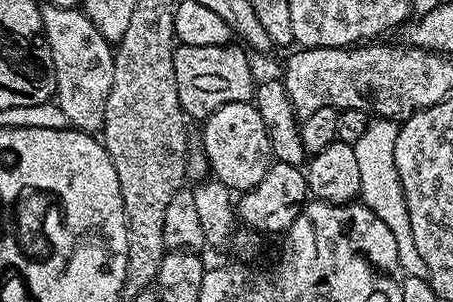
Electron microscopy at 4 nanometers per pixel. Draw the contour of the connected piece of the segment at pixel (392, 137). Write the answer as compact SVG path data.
M371 118L367 122L360 141L352 146L356 153L356 162L360 169L360 202L372 209L396 237L396 253L401 270L406 273L424 272L424 261L420 261L420 252L416 250L416 241L412 241L412 221L408 221L408 203L404 201L404 191L400 185L400 173L396 173L396 137L399 124L393 119Z

